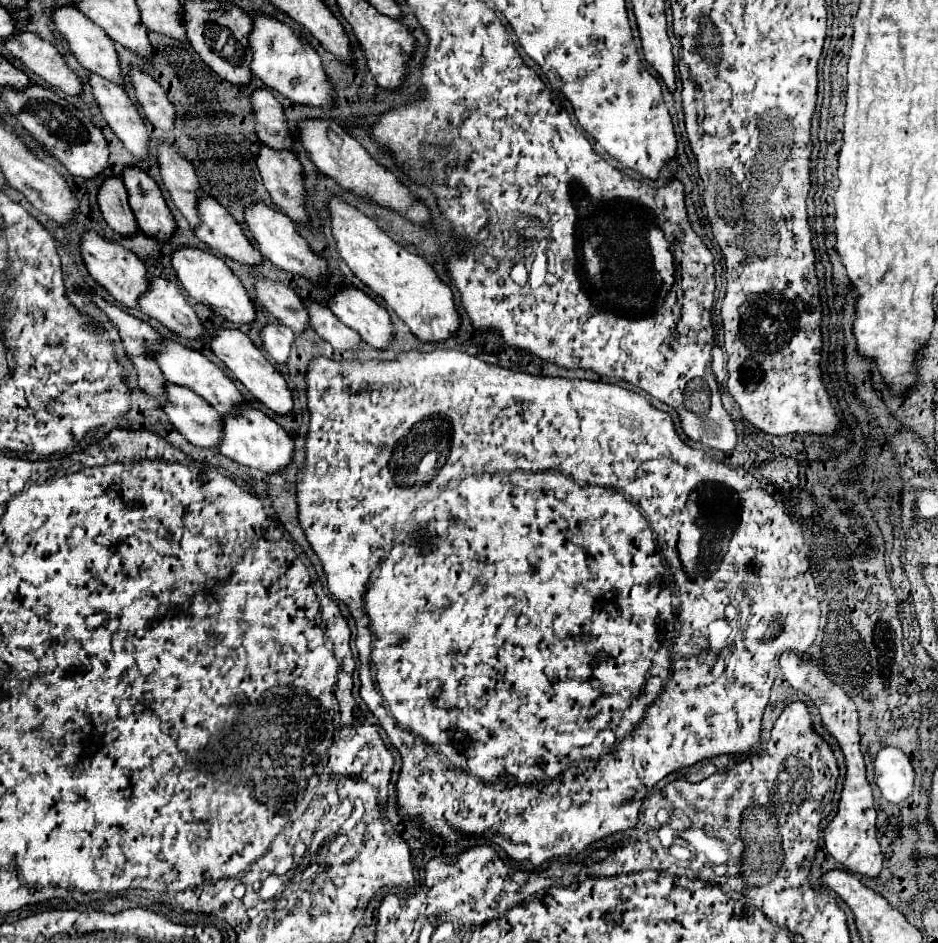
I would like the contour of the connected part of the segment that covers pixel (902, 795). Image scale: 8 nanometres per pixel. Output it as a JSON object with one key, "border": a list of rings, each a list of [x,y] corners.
{"border":[[[884,747],[874,761],[874,781],[890,803],[900,803],[912,795],[914,769],[910,759],[896,747]]]}

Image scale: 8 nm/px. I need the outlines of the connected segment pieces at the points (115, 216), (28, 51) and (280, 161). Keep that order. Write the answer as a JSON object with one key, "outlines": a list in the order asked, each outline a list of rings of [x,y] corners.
{"outlines":[[[[118,177],[104,179],[104,183],[98,189],[98,207],[102,211],[104,221],[120,235],[130,235],[132,231],[138,231],[122,179]]],[[[18,31],[4,39],[2,45],[6,51],[10,51],[16,59],[20,59],[30,71],[40,75],[52,87],[68,95],[80,95],[80,79],[74,75],[74,71],[70,71],[70,67],[64,63],[62,55],[56,51],[52,43],[40,39],[34,33]]],[[[260,143],[256,167],[272,201],[294,221],[308,225],[308,213],[304,209],[302,165],[294,157],[294,153],[278,151]]]]}

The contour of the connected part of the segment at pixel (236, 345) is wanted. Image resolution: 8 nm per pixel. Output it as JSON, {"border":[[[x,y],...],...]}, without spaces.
{"border":[[[212,329],[210,333],[210,351],[232,371],[232,375],[244,383],[244,387],[260,401],[264,403],[268,409],[272,409],[274,413],[290,413],[292,411],[292,393],[282,377],[282,373],[278,369],[274,369],[270,365],[270,361],[262,355],[260,349],[254,347],[254,343],[248,339],[248,335],[244,335],[240,329]]]}

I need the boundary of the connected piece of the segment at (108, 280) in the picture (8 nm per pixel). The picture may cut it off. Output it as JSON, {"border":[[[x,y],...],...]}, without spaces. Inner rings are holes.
{"border":[[[86,229],[80,237],[80,255],[84,259],[84,265],[94,281],[98,281],[116,301],[124,303],[126,307],[136,307],[136,299],[146,289],[146,267],[140,263],[140,259],[126,247],[122,247],[116,241],[104,239],[94,229]]]}

